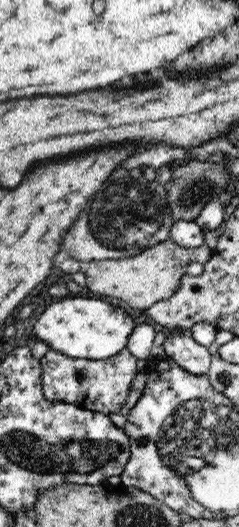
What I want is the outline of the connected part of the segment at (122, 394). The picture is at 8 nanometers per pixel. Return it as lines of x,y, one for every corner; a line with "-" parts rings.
127,347
109,358
101,360
89,360
83,358
71,358
60,352
49,350
39,358
42,369
40,377
43,394
47,400
54,402
77,403
83,407
89,407
95,412
120,412
121,404
129,396
129,388
137,370
138,358
131,355

